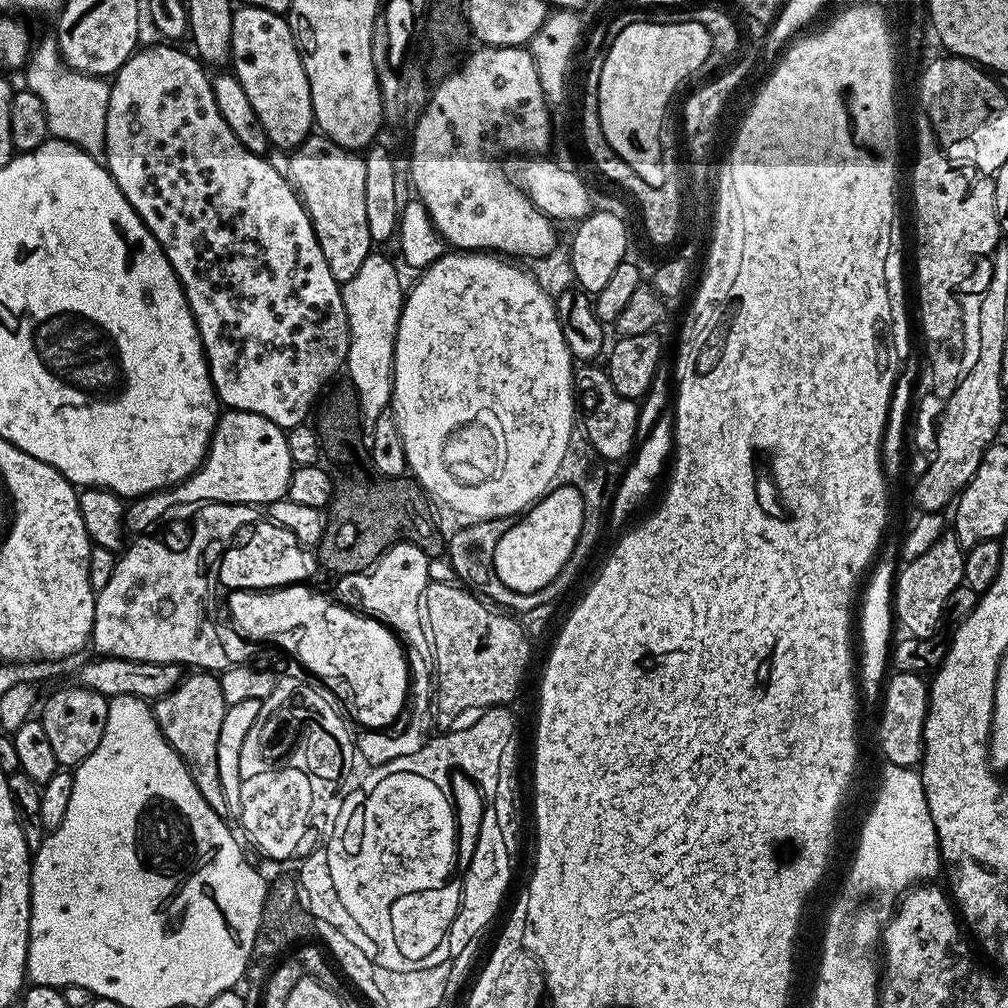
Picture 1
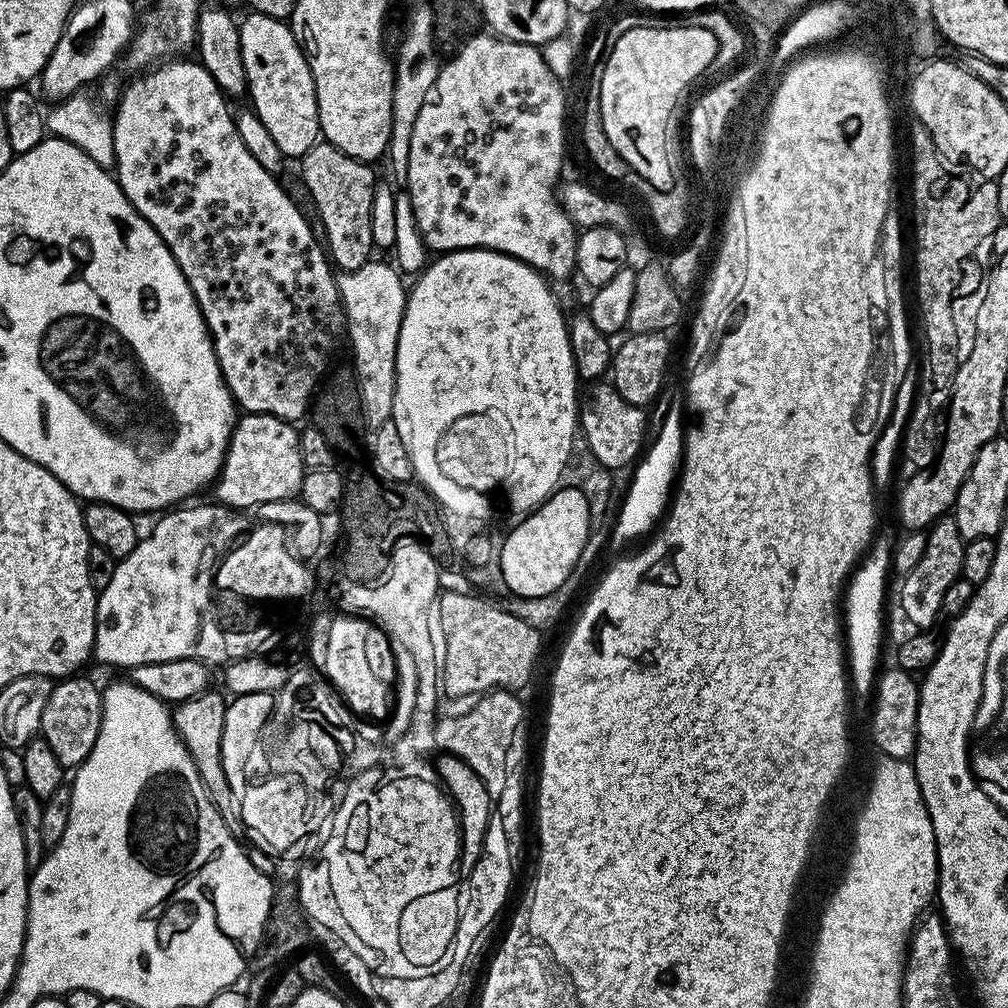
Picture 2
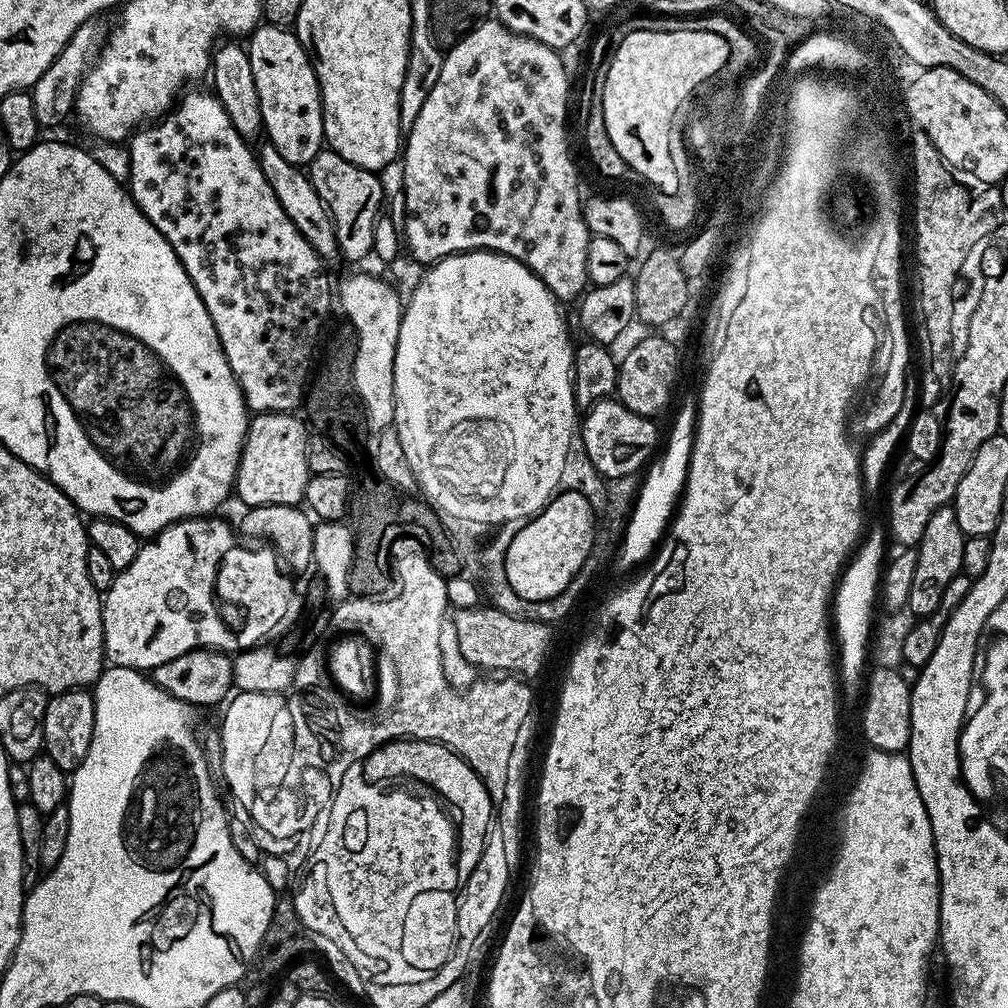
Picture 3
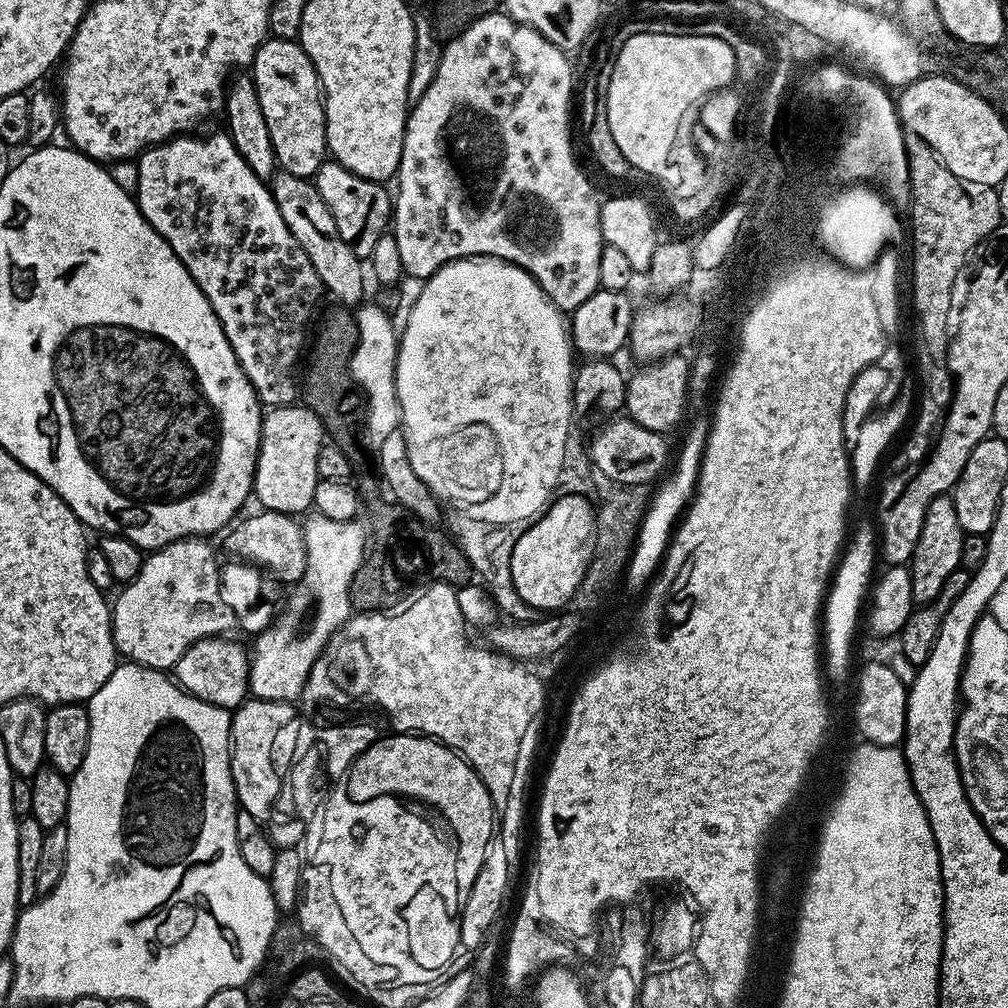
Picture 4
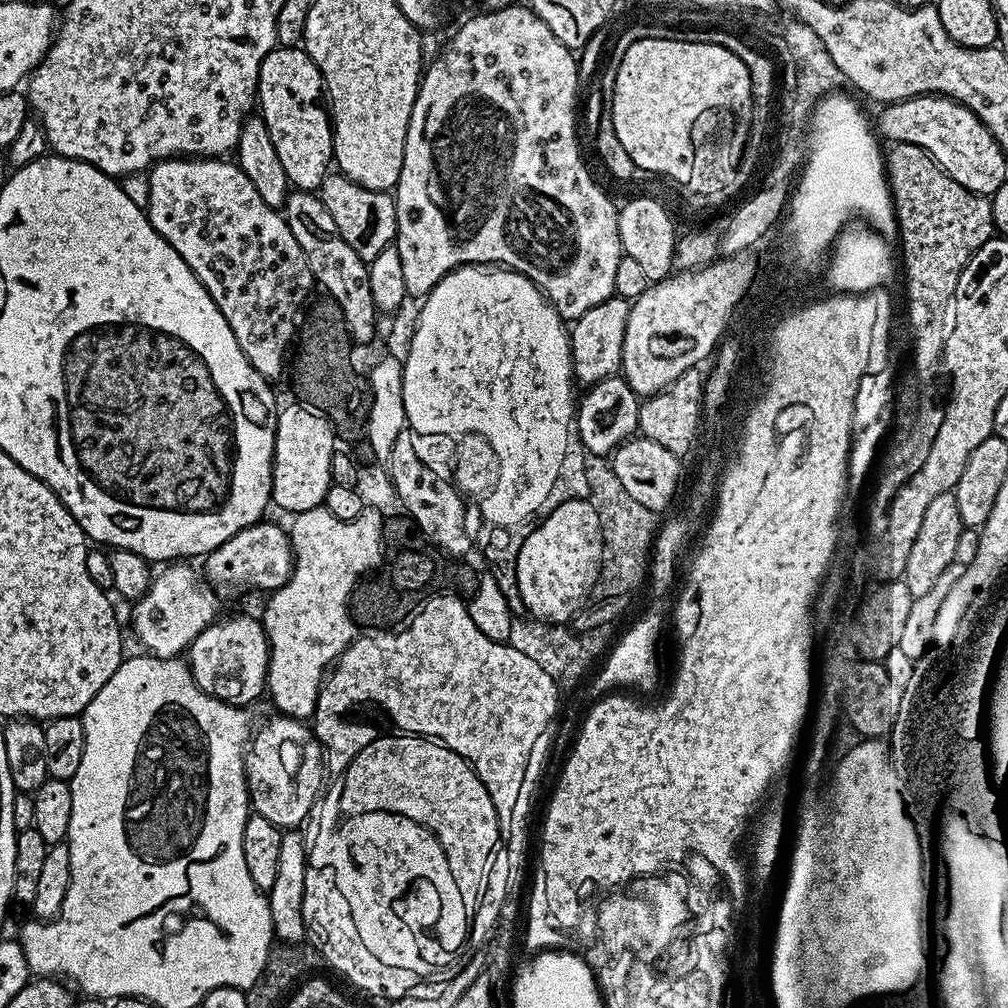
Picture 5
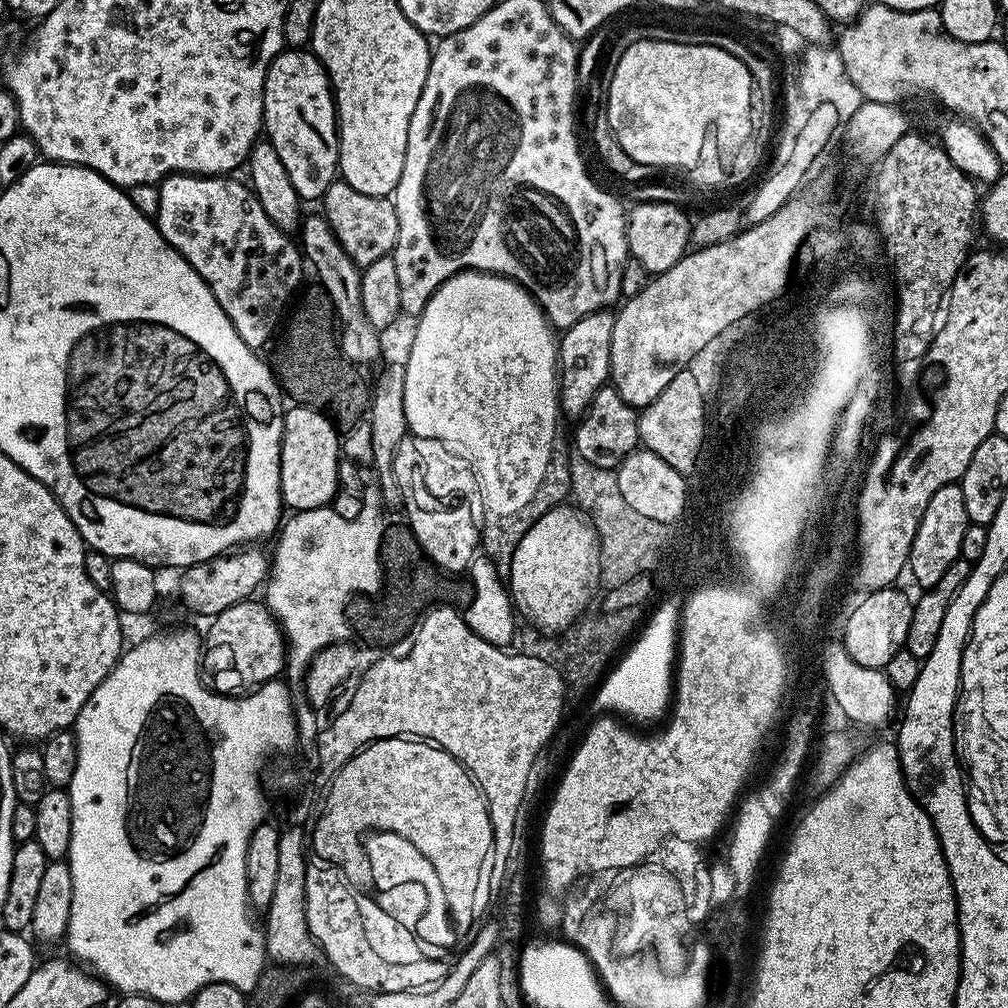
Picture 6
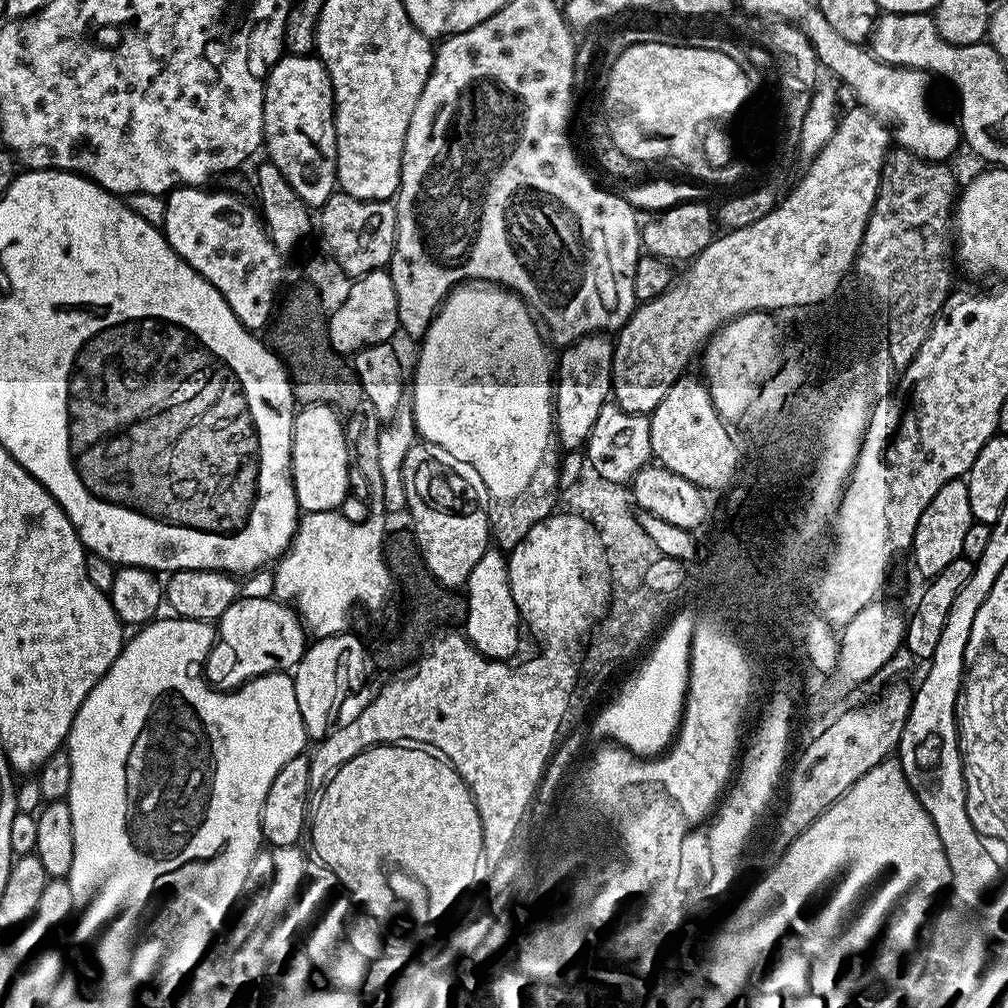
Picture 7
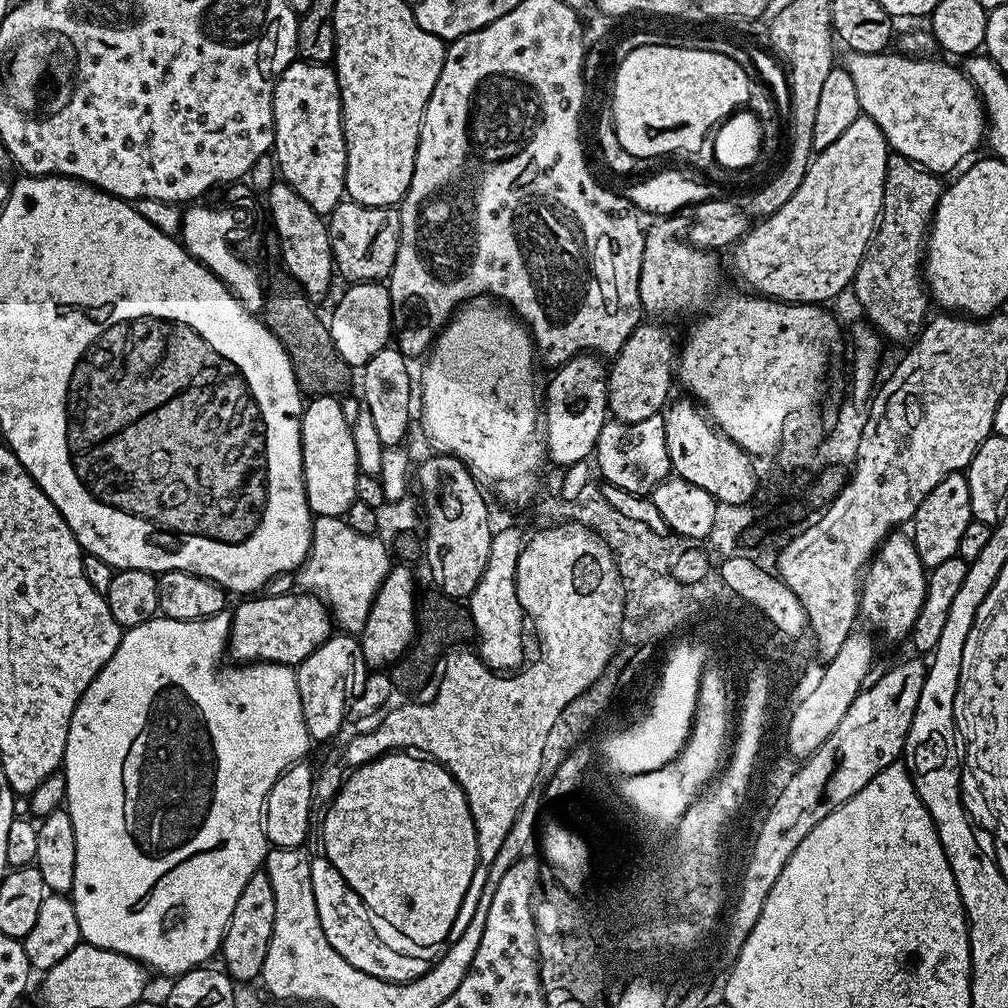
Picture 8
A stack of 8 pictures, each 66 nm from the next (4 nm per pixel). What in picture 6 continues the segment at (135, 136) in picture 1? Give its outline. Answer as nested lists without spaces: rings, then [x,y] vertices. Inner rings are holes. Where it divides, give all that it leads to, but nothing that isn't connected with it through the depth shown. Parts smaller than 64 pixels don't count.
[[[184,172],[168,176],[158,185],[160,197],[154,223],[164,236],[164,241],[176,249],[204,279],[218,306],[222,306],[226,318],[230,318],[234,330],[238,330],[238,338],[242,338],[246,346],[264,350],[268,343],[273,343],[294,297],[301,291],[300,279],[304,276],[306,260],[297,241],[292,241],[293,237],[289,233],[274,226],[274,222],[266,218],[266,210],[262,210],[262,202],[258,202],[251,187],[243,179],[232,179],[236,178],[227,175],[188,176]]]

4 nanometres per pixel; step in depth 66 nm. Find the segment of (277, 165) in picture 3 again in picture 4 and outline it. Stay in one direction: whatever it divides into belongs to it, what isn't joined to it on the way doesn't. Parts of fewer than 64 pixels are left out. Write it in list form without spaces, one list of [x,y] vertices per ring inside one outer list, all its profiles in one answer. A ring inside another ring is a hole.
[[[280,170],[273,175],[270,187],[272,197],[279,206],[279,213],[282,214],[295,240],[305,250],[311,264],[318,271],[321,284],[339,299],[337,301],[341,305],[351,308],[359,305],[364,298],[362,296],[366,270],[365,267],[364,270],[362,268],[363,261],[361,257],[354,254],[352,247],[343,241],[337,222],[330,214],[329,207],[322,202],[315,183],[307,177]]]

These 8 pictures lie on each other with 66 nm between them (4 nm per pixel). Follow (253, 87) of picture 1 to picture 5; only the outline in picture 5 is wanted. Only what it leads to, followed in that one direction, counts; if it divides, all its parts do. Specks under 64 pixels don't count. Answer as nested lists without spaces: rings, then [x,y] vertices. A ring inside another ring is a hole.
[[[277,46],[270,54],[266,54],[260,71],[258,112],[266,122],[266,130],[270,130],[270,139],[274,141],[274,150],[278,150],[278,158],[282,161],[283,168],[286,169],[289,185],[293,189],[300,189],[304,192],[319,189],[324,177],[329,175],[334,164],[332,122],[329,109],[322,103],[323,92],[324,78],[303,47],[281,48]]]

